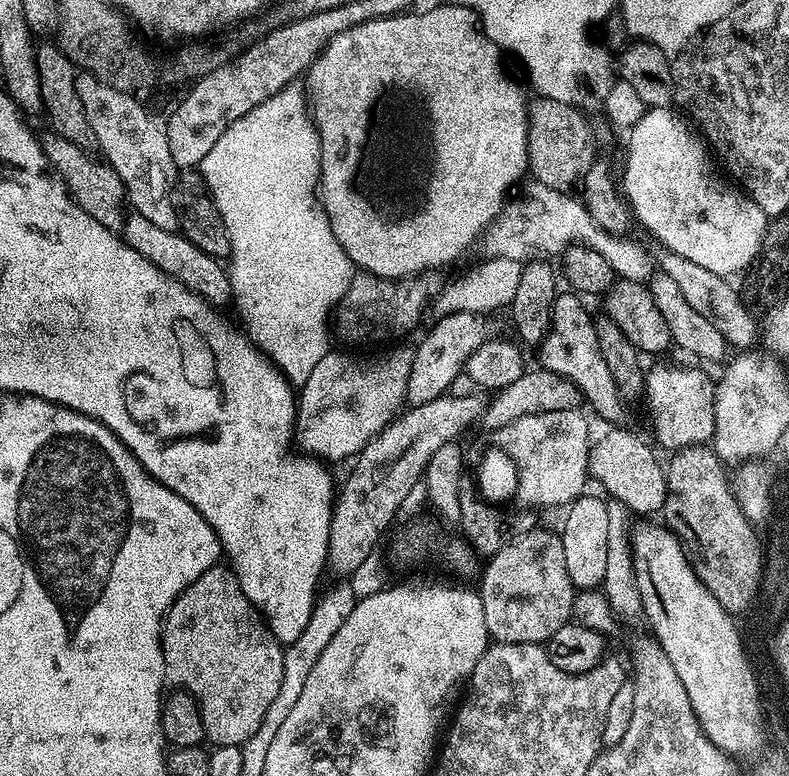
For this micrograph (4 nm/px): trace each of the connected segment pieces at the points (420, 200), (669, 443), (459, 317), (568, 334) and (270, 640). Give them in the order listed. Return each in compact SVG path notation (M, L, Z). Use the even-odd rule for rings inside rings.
M448 2L441 8L432 8L429 12L418 13L417 16L412 15L401 14L371 20L338 34L316 57L306 73L306 100L310 105L310 115L316 125L316 133L320 136L320 206L330 222L334 238L353 265L367 275L381 276L383 280L402 280L417 274L428 274L433 271L431 268L454 263L475 240L477 243L481 239L484 229L499 216L500 209L504 207L510 193L525 179L523 176L529 171L530 100L524 97L523 90L504 73L504 64L500 61L502 49L484 33L476 13L458 6L455 2Z
M648 368L644 378L643 399L648 400L652 432L667 450L708 444L714 434L716 384L700 368Z
M463 312L450 314L431 325L433 328L425 334L420 345L415 345L412 354L412 369L406 397L409 405L425 404L449 391L451 382L464 371L464 363L468 361L468 356L474 354L478 346L490 339L488 324L484 320L487 319L481 313Z
M564 291L557 295L556 305L552 308L552 325L538 345L539 363L554 374L571 380L580 389L586 404L602 419L620 422L624 416L623 406L625 407L620 388L614 382L614 374L610 374L610 366L606 366L606 358L602 358L602 350L598 350L593 313L588 313L587 306L579 300L581 297L576 296Z
M217 566L206 570L206 574L202 574L202 578L198 578L193 584L186 586L186 590L182 590L180 597L168 607L168 612L164 616L160 645L164 647L164 674L167 683L188 692L196 699L202 714L205 737L209 741L213 740L211 743L216 746L243 746L258 730L258 726L262 724L262 718L266 714L267 707L270 706L270 702L274 702L274 697L278 694L278 686L282 686L284 648L276 640L276 635L268 629L268 621L260 615L260 611L253 606L250 598L246 598L240 580L231 567Z

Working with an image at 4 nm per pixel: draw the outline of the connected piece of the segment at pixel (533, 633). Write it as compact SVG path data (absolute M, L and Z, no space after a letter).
M532 528L521 536L513 535L502 550L487 557L488 564L479 573L480 601L482 614L486 614L486 630L489 637L498 644L532 644L543 645L557 630L573 619L572 601L576 598L577 589L574 587L570 574L567 572L565 551L561 537L554 531L547 532L544 528Z

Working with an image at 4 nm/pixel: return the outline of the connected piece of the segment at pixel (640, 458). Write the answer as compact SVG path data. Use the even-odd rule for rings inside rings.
M620 426L613 427L616 428L608 433L606 433L597 443L596 441L589 447L588 450L588 472L593 481L598 480L602 483L603 488L608 492L608 496L611 499L618 500L625 508L628 509L631 513L638 514L650 514L652 512L659 513L664 506L665 498L668 493L668 483L667 483L667 475L665 469L662 464L656 460L656 456L653 450L638 436L628 430L620 429Z

